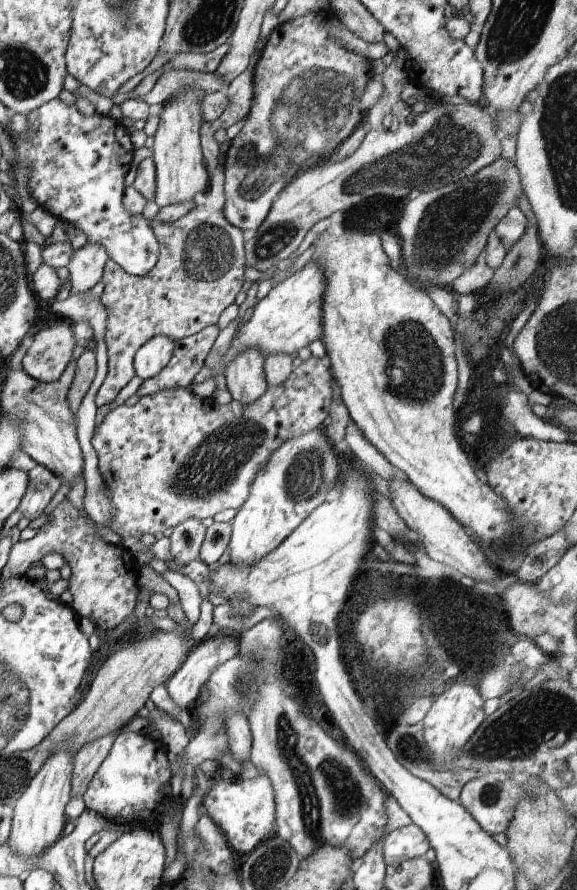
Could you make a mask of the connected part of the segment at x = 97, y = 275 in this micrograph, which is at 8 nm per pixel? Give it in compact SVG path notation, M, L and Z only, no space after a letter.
M87 241L73 252L69 262L70 282L75 290L88 290L102 280L109 259L103 244Z

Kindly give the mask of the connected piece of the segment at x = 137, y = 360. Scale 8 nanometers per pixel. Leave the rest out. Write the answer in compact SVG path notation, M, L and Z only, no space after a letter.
M156 335L148 339L134 355L135 374L144 381L156 376L172 358L175 342L166 335Z

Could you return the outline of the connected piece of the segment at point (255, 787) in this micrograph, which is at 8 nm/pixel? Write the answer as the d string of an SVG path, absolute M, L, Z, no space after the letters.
M260 773L259 778L246 779L243 782L228 779L224 780L217 777L211 786L211 790L204 797L202 804L204 810L206 810L212 820L216 823L216 826L219 826L222 830L232 852L248 854L248 852L252 852L260 843L263 843L270 837L276 835L275 794L273 791L273 784L265 773Z

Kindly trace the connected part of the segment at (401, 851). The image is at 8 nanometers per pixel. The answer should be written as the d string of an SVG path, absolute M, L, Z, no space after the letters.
M414 822L393 830L385 840L385 864L395 865L402 859L424 856L430 848L426 833Z

